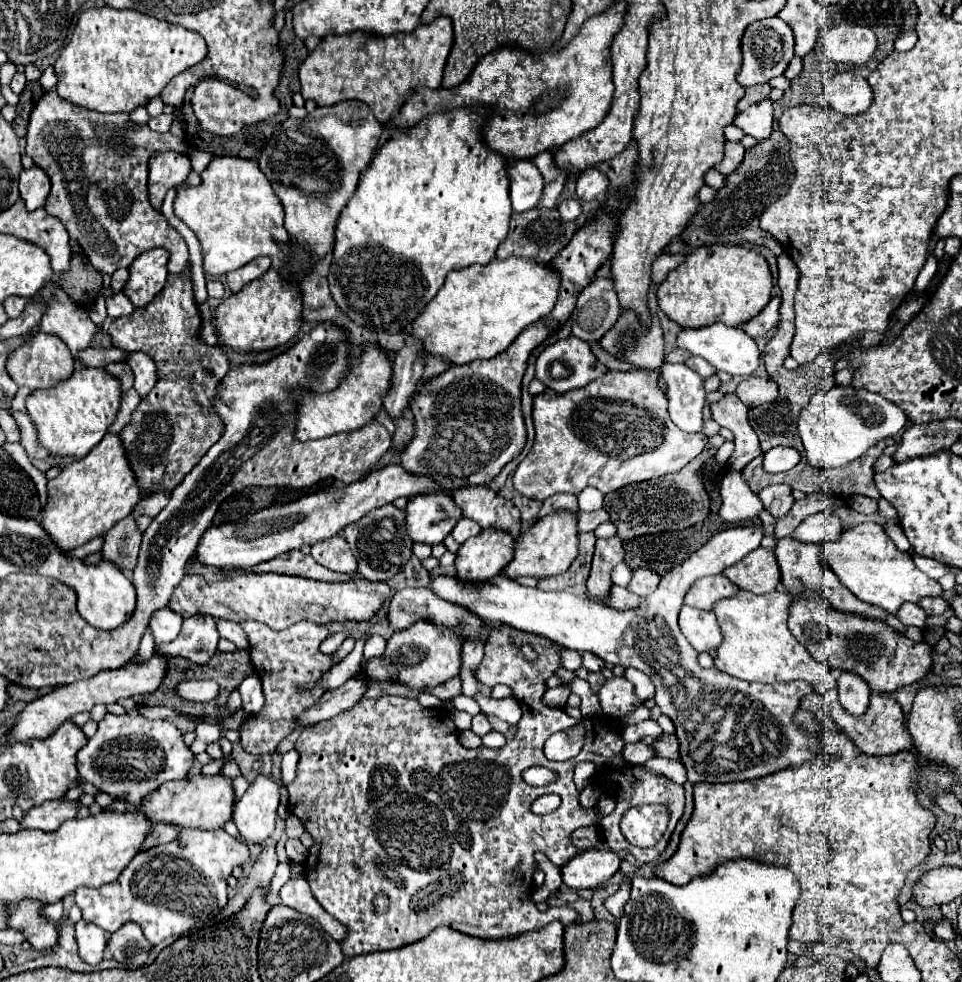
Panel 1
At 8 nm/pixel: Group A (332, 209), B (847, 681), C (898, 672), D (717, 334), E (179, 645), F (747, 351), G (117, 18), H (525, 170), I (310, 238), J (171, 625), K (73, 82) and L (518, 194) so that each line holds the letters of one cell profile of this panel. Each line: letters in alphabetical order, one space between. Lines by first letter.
A I
B
C
D F
E
G K
H L
J

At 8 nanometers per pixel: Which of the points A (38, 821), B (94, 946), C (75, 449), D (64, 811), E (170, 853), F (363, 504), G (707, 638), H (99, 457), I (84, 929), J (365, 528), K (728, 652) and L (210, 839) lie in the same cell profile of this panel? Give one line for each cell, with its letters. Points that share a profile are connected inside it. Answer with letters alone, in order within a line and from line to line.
A D
B I
C
E L
F
G
H
J
K

